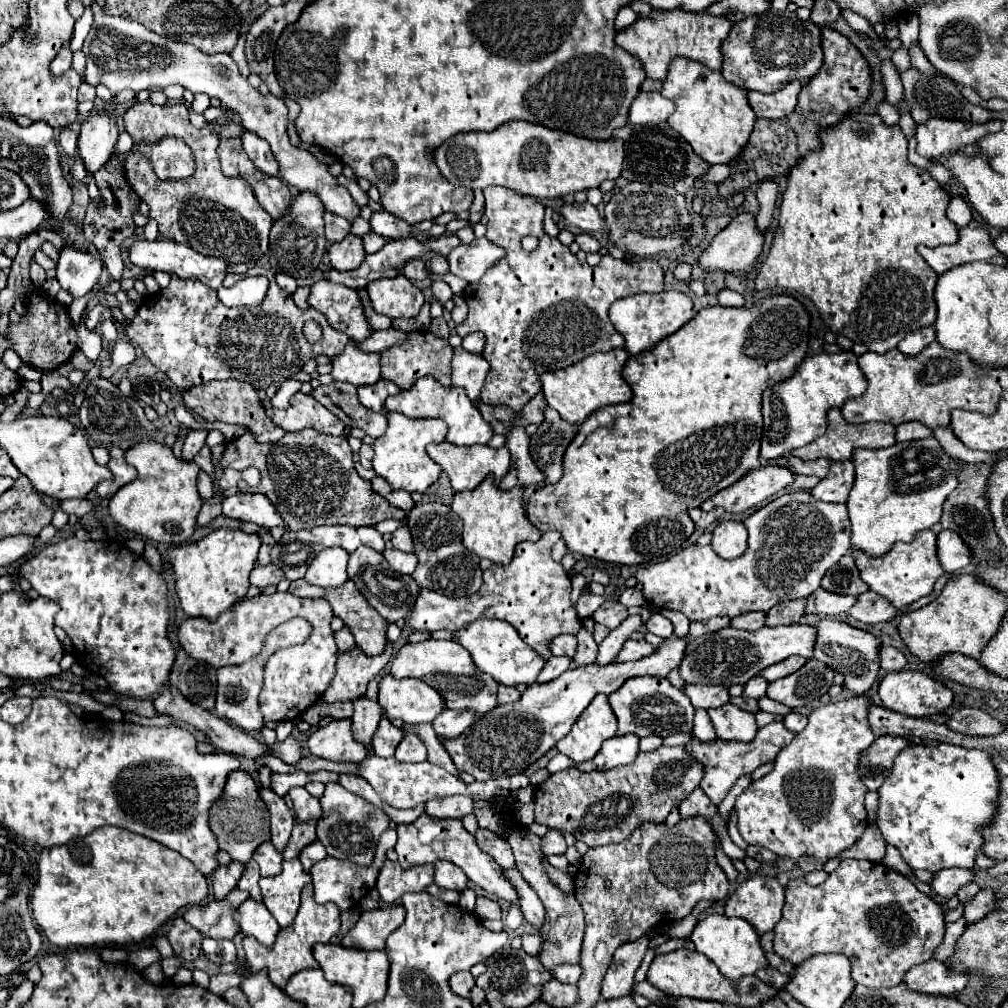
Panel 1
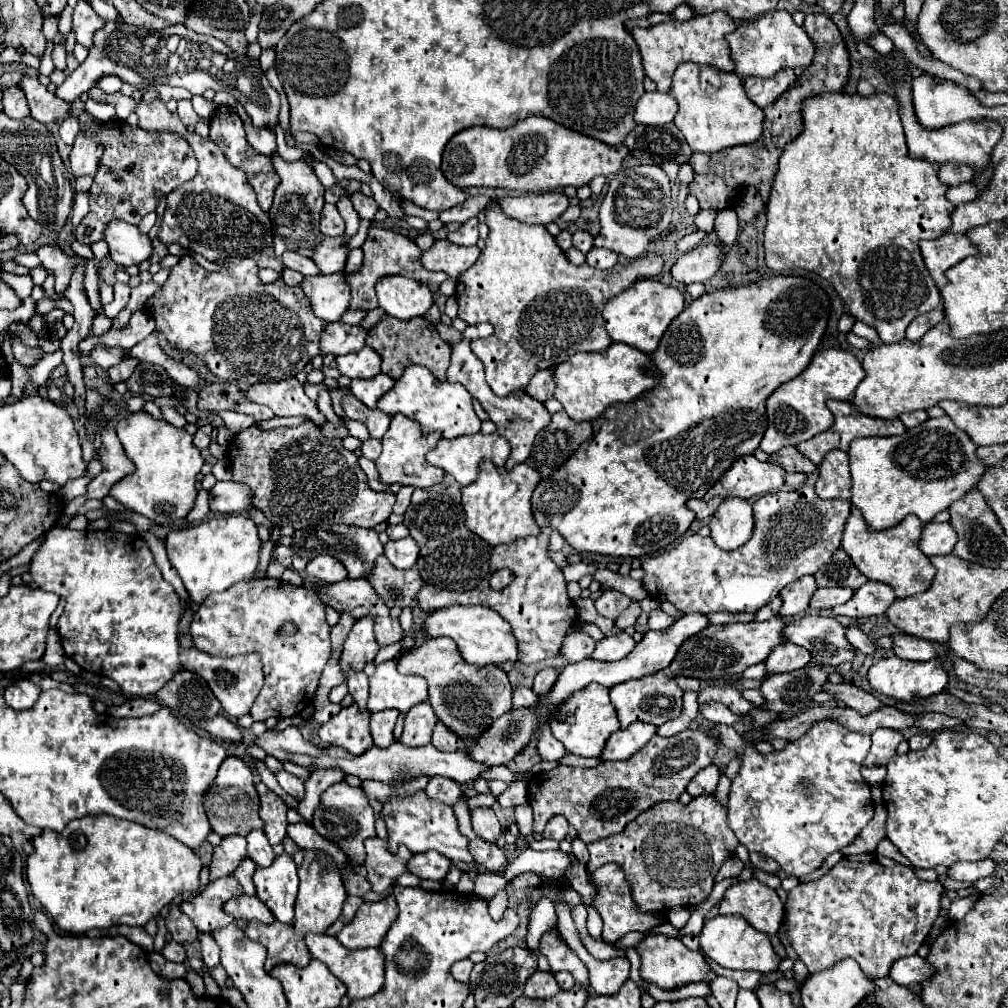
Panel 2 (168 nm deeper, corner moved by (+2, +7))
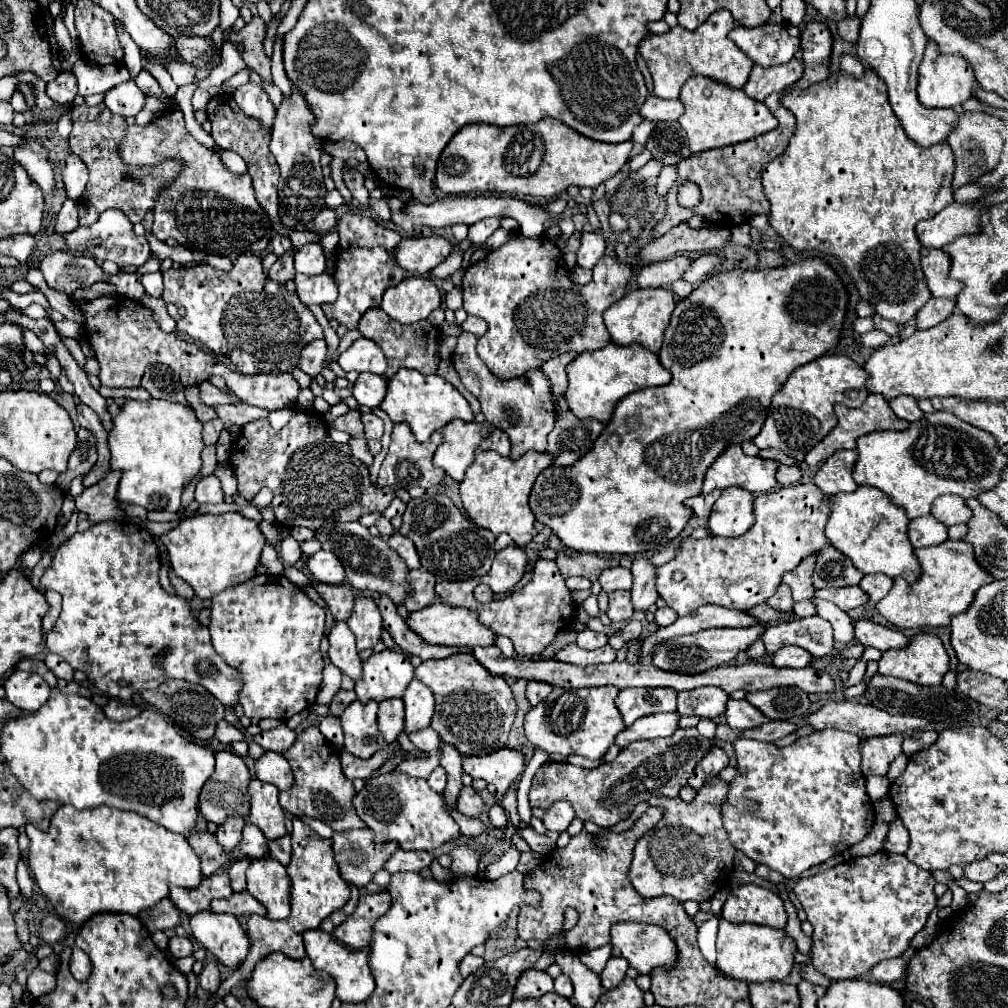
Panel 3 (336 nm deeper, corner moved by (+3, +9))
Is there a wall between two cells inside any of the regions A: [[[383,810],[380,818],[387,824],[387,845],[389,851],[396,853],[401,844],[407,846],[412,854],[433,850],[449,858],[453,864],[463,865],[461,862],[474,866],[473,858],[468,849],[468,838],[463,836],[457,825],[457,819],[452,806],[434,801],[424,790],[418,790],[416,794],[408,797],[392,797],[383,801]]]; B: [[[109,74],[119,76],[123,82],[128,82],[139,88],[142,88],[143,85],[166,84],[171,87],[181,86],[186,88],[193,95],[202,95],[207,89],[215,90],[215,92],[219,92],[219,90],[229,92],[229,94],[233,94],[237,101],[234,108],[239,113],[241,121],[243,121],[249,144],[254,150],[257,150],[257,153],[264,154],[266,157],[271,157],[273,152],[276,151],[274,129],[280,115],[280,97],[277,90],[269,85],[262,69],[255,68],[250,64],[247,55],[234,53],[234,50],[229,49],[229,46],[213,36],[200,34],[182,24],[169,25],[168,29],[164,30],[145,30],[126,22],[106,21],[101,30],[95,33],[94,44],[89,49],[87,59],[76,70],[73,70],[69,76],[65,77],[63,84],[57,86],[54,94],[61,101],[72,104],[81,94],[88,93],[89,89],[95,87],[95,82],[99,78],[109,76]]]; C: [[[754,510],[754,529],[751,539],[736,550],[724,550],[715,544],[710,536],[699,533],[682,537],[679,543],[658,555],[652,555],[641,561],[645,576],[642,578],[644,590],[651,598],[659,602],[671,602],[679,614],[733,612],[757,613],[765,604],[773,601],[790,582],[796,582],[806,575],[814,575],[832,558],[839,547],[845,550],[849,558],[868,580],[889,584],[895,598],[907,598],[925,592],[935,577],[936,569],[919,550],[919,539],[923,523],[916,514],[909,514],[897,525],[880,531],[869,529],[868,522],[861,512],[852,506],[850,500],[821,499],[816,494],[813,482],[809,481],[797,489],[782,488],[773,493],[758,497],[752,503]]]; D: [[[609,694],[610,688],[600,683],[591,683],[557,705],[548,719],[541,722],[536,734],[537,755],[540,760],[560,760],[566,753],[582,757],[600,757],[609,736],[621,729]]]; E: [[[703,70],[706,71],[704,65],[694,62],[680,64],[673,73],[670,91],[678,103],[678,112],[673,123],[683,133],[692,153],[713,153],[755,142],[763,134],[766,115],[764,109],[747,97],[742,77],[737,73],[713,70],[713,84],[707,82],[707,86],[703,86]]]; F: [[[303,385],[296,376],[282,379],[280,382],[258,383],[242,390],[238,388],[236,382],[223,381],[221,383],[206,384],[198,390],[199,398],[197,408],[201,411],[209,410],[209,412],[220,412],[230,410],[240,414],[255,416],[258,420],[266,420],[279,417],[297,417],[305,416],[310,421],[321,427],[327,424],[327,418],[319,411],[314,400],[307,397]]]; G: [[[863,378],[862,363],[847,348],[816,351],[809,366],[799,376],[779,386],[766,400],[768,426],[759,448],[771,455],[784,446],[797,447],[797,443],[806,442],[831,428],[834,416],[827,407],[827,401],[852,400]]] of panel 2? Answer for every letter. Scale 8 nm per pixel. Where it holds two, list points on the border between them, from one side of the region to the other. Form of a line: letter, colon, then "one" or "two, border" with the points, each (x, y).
A: one
B: two, border (237, 102), (243, 106), (254, 126), (267, 126), (273, 129)
C: two, border (852, 506), (844, 521), (840, 540), (841, 546)
D: two, border (545, 721), (552, 735), (561, 743), (566, 752)
E: one
F: two, border (242, 390), (247, 397), (267, 406), (275, 415)
G: one

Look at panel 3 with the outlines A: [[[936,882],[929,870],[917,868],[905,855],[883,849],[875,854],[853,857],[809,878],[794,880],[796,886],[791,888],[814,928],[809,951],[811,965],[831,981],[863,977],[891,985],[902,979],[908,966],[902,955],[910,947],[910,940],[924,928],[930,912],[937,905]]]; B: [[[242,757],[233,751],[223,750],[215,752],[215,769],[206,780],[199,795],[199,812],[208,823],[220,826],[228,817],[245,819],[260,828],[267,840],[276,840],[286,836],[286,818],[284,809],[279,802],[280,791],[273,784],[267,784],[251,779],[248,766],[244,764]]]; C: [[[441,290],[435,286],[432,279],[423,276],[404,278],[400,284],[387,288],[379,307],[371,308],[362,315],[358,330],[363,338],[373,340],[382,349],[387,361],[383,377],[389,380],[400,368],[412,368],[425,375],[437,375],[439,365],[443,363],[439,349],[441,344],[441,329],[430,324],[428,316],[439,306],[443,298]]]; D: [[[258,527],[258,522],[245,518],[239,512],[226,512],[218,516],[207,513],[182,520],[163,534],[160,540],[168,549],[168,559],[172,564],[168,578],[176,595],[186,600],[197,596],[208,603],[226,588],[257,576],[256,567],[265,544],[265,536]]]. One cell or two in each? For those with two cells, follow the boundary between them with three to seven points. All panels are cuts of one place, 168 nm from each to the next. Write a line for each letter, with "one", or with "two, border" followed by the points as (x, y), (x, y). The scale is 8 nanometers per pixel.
A: two, border (901, 956), (882, 959), (871, 969), (867, 975), (868, 977)
B: two, border (251, 779), (247, 785), (250, 799), (249, 814), (246, 819)
C: two, border (379, 307), (399, 323), (407, 324), (419, 319), (425, 319)
D: two, border (172, 569), (192, 588), (195, 595)

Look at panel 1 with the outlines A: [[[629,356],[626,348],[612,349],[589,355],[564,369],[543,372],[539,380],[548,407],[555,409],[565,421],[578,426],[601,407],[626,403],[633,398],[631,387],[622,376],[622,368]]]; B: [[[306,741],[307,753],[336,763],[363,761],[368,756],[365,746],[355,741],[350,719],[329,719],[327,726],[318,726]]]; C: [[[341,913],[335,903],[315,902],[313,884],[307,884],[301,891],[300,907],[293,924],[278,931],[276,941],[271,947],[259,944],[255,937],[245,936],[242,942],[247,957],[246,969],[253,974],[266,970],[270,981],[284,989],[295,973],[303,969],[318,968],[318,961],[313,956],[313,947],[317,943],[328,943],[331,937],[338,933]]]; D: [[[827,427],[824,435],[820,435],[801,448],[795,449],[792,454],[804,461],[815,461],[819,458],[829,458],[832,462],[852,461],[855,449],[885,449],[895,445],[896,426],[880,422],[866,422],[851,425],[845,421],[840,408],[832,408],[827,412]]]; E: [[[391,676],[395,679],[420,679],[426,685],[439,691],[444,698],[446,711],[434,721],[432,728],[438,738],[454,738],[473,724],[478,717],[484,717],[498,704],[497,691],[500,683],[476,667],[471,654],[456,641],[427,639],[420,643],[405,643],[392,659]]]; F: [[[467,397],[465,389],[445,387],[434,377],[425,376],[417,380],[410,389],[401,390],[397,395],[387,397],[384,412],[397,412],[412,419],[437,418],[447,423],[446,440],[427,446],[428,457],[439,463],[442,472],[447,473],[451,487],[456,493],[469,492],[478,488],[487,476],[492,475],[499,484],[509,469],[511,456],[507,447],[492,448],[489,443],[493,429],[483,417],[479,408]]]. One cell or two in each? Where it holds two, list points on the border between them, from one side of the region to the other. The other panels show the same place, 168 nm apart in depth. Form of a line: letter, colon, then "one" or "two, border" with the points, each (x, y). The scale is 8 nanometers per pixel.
A: one
B: one
C: one
D: one
E: two, border (446, 709), (471, 709), (478, 716)
F: two, border (446, 440), (462, 445), (486, 444)

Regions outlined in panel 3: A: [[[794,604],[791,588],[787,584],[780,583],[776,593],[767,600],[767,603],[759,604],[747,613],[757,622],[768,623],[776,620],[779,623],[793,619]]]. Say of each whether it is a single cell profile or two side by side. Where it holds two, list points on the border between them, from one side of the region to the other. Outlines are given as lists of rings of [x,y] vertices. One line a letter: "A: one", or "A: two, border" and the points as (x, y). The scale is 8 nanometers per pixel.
A: two, border (766, 603), (783, 613), (792, 613)

